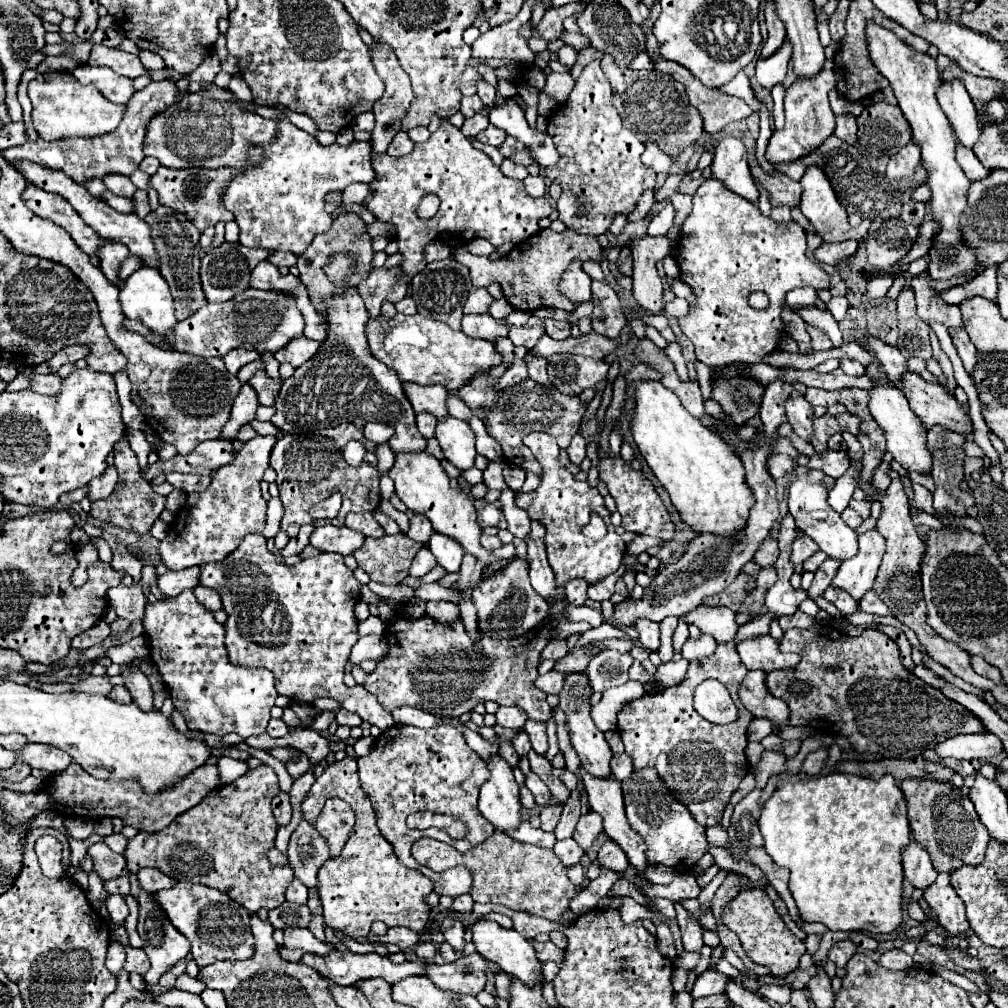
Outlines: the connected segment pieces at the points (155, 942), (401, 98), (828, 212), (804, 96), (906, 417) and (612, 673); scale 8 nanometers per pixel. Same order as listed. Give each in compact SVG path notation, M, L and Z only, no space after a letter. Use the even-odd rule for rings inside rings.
M140 890L140 894L136 896L138 900L138 906L140 906L140 912L138 912L138 934L140 938L144 940L144 952L148 954L150 958L150 970L144 974L144 980L148 984L158 984L160 976L170 968L174 966L176 962L184 960L186 954L190 952L190 944L188 940L174 928L174 924L168 920L168 916L164 916L164 910L160 908L160 904L156 904L154 900L154 894L148 894L144 890Z
M374 40L374 44L368 48L374 68L378 72L378 76L384 80L386 84L386 92L384 96L374 104L374 116L376 116L376 128L372 130L372 144L374 144L374 152L372 154L382 154L386 152L390 140L396 136L396 132L400 132L400 120L402 116L406 116L410 102L412 102L412 86L408 76L404 74L404 70L400 68L400 62L396 58L396 54L392 52L392 48L388 48L388 44L384 44L382 40Z
M810 166L810 168L804 172L800 184L804 186L800 210L802 210L802 214L814 224L818 236L820 236L824 242L860 240L860 238L864 238L864 236L867 235L872 220L869 218L863 219L858 228L852 228L852 226L848 224L848 214L846 214L846 210L842 208L842 204L838 202L838 198L836 198L836 194L834 194L834 188L832 188L830 180L826 178L826 174L824 174L824 170L822 170L820 166Z
M822 70L812 80L796 80L788 90L784 98L784 108L786 108L786 122L782 130L774 130L772 138L766 148L766 158L772 164L780 162L792 162L796 158L802 158L816 150L828 136L832 136L836 128L836 118L834 112L828 104L828 92L834 88L836 76L832 70Z
M874 358L872 364L868 366L866 374L870 378L874 378L878 384L870 390L870 402L868 402L868 408L874 416L874 420L878 422L878 426L884 430L884 436L886 436L886 442L888 442L888 452L892 454L892 458L902 464L908 472L916 472L916 474L930 474L932 472L932 454L928 450L928 444L926 444L926 428L922 426L920 418L914 416L914 412L910 410L908 406L908 400L904 398L904 394L892 386L888 386L884 380L882 380L882 366L880 362Z
M604 650L596 654L586 666L586 674L594 692L604 692L612 686L628 682L628 668L634 658L630 654L620 654L616 650Z

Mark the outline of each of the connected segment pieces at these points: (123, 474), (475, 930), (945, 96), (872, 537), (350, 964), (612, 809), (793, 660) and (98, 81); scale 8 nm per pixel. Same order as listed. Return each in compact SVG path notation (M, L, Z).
M122 436L116 444L114 444L114 460L116 460L116 470L118 470L118 484L114 488L114 492L104 498L104 500L96 500L92 502L92 510L90 514L98 520L104 520L104 522L112 522L124 530L132 530L132 532L148 532L150 526L158 520L160 512L164 510L164 504L166 504L166 498L164 496L158 496L152 486L142 478L140 474L140 466L138 466L138 458L136 454L132 452L130 444L128 444L128 438Z
M482 918L476 920L476 922L468 922L464 928L472 932L472 942L476 946L476 952L482 954L486 960L496 962L504 972L522 980L528 986L534 986L536 982L542 980L540 960L536 958L536 952L534 952L532 944L524 936L520 936L516 930L506 930L500 924L490 922L490 920L482 920Z
M942 80L940 88L936 88L936 98L944 114L948 116L952 128L956 130L960 144L972 148L980 138L980 128L976 122L976 108L968 96L968 90L964 90L964 84L960 84L960 80Z
M876 530L860 534L858 554L840 564L832 584L836 588L844 588L854 600L860 602L874 584L880 560L884 556L884 544L886 540Z
M330 952L328 956L316 956L316 954L306 954L302 960L302 964L318 970L322 976L330 978L336 984L356 984L360 980L370 980L370 978L382 978L388 984L396 984L408 976L420 976L424 974L424 966L426 962L404 962L404 964L392 964L388 958L378 956L378 954L368 954L368 956L360 956L360 954L352 954L352 952Z
M582 770L582 782L588 792L590 808L598 812L604 820L606 836L624 850L630 864L636 868L638 876L644 878L644 864L650 862L644 852L644 840L640 840L640 836L628 826L620 782L616 782L614 778L610 780L594 778L584 770Z
M770 634L742 640L736 644L736 650L748 670L772 672L780 668L794 668L800 662L800 656L796 654L782 654L778 650L778 642Z
M80 64L72 74L80 84L94 84L96 88L100 88L102 96L106 96L110 102L116 102L116 104L126 104L136 92L130 78L116 74L106 66Z

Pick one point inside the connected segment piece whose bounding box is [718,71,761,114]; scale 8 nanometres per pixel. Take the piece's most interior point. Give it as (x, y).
(739, 86)

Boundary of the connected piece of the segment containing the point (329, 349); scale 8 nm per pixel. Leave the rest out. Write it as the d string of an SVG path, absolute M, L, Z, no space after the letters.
M348 288L344 294L334 296L328 306L328 338L320 344L320 352L316 352L308 364L296 368L294 376L282 382L280 394L274 402L276 414L270 422L282 430L282 434L318 432L340 422L352 422L354 418L364 418L366 422L388 422L396 428L390 438L394 452L422 452L426 440L416 428L416 414L402 390L402 382L396 372L368 352L368 312L360 294L356 288Z

